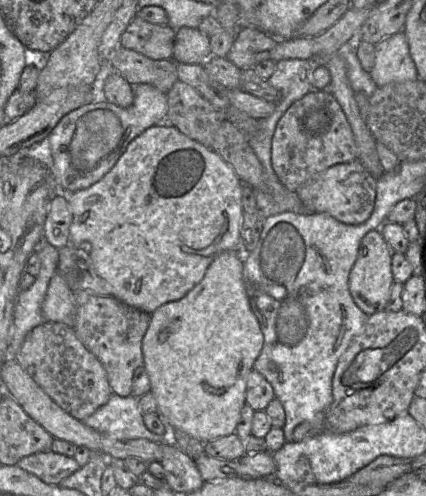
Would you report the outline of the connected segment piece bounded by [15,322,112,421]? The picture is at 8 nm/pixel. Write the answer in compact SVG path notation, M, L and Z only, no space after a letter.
M45 322L33 328L15 360L58 406L80 421L104 405L112 394L102 364L85 348L74 329L64 323Z

